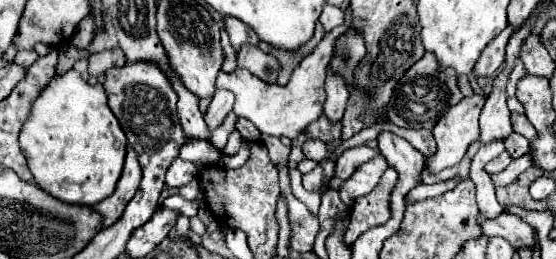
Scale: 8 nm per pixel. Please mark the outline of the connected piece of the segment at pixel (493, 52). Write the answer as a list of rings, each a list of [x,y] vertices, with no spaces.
[[[510,26],[504,28],[504,30],[500,32],[500,36],[494,38],[494,40],[484,48],[480,60],[478,60],[476,66],[474,66],[474,74],[492,76],[492,74],[500,68],[500,64],[504,62],[506,46],[508,46],[508,40],[510,40],[512,32],[514,32],[514,28],[510,28]]]

